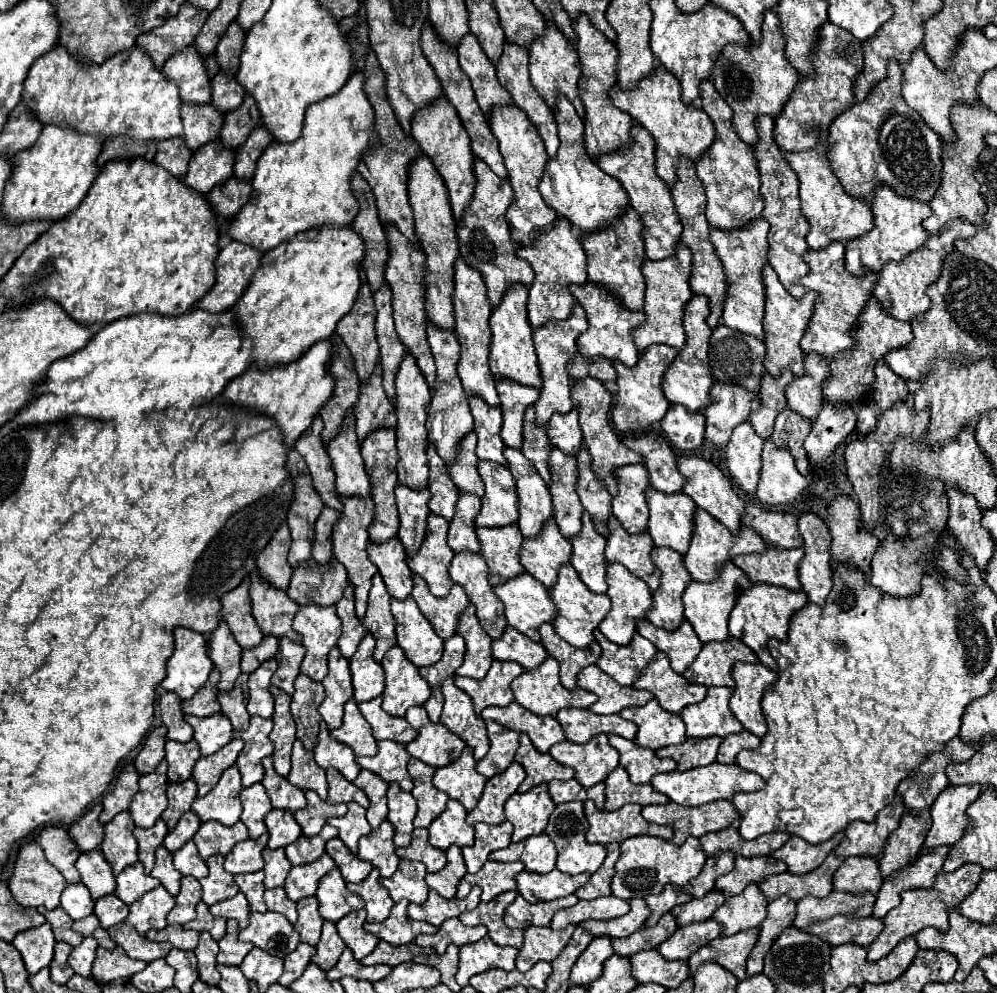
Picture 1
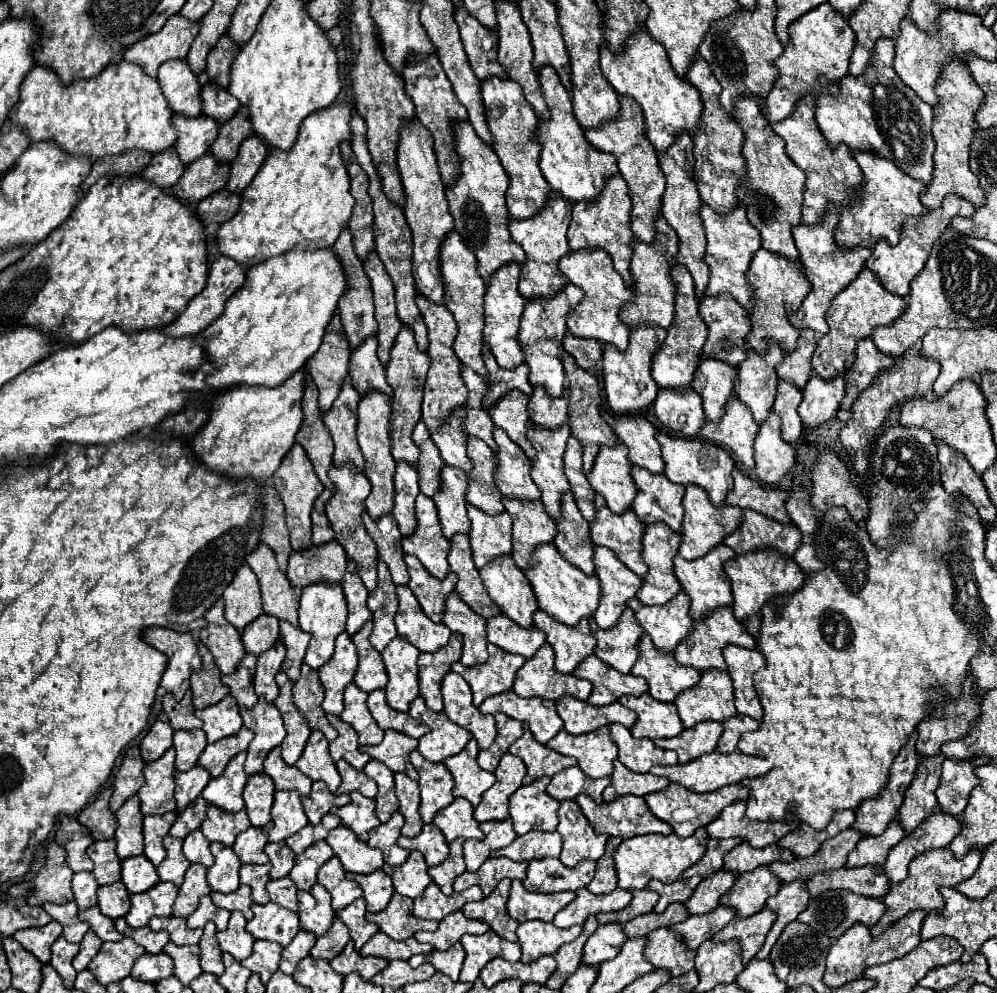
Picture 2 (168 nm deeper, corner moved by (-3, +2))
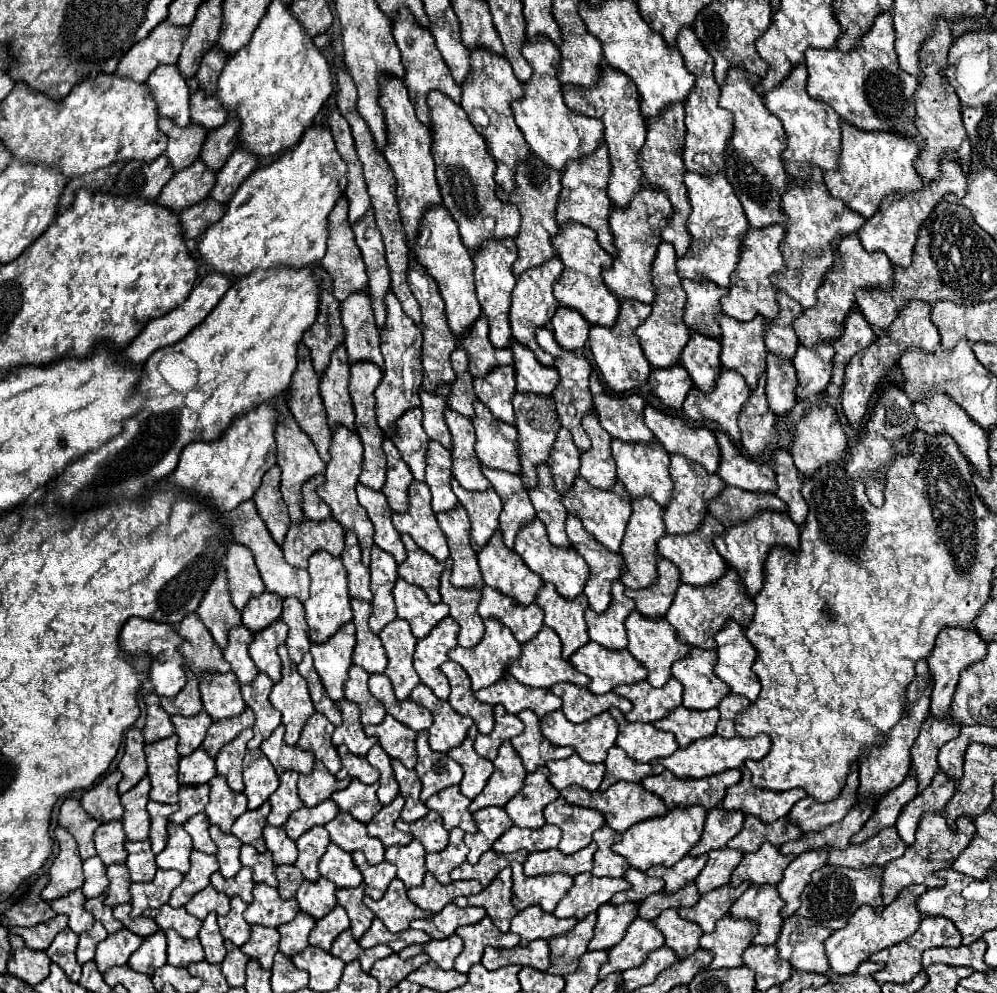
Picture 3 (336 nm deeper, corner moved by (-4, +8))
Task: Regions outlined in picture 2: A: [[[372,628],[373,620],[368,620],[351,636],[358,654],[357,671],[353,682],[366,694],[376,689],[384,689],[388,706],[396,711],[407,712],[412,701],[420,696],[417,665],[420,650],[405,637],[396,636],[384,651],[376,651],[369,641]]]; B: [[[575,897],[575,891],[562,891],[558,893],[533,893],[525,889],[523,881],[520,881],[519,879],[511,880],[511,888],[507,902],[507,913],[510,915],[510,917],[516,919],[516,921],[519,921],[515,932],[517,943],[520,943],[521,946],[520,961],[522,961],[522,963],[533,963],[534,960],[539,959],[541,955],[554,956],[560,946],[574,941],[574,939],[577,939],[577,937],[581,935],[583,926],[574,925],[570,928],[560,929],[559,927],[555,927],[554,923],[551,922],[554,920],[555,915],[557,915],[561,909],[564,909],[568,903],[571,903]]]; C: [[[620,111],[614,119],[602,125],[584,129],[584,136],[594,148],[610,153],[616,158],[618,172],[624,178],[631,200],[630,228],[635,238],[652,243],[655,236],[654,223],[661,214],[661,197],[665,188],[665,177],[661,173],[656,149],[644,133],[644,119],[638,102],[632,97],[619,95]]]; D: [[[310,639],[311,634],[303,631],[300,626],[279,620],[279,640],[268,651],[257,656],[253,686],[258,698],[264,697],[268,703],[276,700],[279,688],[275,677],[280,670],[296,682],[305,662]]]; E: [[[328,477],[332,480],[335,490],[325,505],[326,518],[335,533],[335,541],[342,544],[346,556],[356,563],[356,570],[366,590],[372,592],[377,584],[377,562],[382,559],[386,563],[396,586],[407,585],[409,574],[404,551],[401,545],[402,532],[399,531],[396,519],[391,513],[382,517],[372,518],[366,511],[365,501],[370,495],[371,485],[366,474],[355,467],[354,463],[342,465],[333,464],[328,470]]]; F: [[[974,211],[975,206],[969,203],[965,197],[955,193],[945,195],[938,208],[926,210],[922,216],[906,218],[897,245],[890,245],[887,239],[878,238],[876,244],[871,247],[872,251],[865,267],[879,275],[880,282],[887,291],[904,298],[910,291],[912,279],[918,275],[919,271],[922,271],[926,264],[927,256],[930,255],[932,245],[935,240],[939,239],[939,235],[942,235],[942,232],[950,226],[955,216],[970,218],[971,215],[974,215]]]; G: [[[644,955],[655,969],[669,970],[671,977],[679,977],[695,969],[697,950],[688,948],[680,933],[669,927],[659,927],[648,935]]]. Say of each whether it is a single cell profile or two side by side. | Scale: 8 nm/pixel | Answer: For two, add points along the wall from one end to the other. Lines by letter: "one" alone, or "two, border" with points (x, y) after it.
A: two, border (381, 652), (381, 659), (388, 678), (384, 688)
B: two, border (519, 922), (524, 919), (538, 919), (550, 922)
C: one
D: two, border (278, 640), (285, 646), (285, 656), (280, 665), (281, 669)
E: two, border (365, 510), (361, 514), (361, 521), (365, 531), (375, 544), (378, 558)
F: one
G: one

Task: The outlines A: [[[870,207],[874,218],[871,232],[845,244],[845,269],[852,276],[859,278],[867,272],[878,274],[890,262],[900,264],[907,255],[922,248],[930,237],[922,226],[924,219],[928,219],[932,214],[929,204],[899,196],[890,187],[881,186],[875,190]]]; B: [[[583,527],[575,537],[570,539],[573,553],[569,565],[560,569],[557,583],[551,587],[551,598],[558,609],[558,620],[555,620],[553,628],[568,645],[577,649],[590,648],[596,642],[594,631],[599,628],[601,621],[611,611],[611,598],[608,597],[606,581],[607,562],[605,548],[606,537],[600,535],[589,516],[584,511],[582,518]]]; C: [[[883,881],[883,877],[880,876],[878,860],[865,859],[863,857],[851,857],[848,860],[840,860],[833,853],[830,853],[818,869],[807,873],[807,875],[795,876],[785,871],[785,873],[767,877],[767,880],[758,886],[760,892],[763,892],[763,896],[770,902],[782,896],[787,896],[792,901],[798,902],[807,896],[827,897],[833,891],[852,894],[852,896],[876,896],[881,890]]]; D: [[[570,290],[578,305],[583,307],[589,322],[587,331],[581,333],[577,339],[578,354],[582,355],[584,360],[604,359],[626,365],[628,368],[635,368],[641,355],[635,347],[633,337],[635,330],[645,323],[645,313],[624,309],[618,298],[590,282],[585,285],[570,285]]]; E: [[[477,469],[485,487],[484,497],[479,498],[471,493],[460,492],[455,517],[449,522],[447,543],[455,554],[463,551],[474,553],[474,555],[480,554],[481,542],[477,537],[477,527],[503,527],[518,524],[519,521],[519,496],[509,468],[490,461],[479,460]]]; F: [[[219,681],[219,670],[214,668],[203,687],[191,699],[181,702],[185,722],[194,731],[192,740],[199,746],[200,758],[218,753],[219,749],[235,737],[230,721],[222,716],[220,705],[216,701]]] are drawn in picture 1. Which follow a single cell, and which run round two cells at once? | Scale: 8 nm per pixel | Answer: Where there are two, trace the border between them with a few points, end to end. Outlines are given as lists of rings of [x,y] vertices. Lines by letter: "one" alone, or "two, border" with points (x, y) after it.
A: one
B: two, border (569, 564), (574, 568), (578, 577), (593, 592), (605, 594)
C: two, border (842, 860), (831, 877), (834, 890)
D: one
E: two, border (481, 498), (480, 510), (474, 519), (476, 527)
F: two, border (220, 712), (204, 717), (195, 714), (184, 714)

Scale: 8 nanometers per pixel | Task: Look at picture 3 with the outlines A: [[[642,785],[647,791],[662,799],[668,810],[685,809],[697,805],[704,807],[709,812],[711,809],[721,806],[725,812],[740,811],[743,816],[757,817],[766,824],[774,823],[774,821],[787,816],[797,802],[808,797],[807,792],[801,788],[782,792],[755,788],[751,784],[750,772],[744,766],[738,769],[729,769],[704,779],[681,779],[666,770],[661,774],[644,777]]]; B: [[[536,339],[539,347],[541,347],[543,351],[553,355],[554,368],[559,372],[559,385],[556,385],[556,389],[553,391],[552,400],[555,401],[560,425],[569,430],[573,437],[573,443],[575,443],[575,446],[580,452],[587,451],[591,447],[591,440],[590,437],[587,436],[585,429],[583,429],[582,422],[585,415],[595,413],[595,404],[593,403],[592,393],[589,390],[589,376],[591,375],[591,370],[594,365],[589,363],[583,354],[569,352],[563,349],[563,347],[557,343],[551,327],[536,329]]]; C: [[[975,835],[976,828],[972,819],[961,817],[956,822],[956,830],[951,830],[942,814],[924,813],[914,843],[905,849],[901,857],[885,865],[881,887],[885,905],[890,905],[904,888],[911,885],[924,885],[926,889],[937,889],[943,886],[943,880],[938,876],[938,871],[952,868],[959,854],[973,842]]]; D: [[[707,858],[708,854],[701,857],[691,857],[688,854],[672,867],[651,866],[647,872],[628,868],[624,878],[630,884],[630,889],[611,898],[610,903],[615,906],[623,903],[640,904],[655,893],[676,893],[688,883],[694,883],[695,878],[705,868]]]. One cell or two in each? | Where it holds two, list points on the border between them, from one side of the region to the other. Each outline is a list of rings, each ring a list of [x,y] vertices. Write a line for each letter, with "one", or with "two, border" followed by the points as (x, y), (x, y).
A: two, border (740, 768), (741, 779), (726, 789), (719, 803), (720, 805)
B: one
C: one
D: two, border (645, 873), (649, 876), (658, 877), (663, 882), (662, 891)

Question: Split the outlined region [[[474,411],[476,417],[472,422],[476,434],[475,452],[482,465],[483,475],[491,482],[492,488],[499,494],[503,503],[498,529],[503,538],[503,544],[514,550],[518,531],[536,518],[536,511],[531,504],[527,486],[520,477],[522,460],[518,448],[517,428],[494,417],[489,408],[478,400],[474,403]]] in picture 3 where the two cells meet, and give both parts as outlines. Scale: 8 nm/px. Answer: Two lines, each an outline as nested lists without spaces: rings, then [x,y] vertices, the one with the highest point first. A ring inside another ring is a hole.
[[[478,400],[474,403],[474,411],[475,452],[481,465],[521,474],[517,428],[494,417],[489,408]]]
[[[482,466],[482,473],[501,498],[503,510],[499,516],[498,530],[503,538],[503,544],[514,550],[518,531],[536,518],[527,486],[524,485],[520,474],[492,470],[485,466]]]

